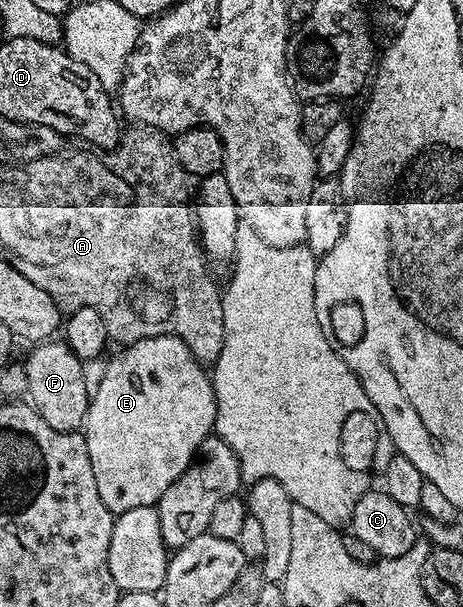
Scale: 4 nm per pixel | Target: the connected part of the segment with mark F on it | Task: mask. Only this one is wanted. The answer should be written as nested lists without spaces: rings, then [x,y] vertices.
[[[50,338],[38,343],[34,348],[37,349],[23,360],[28,399],[39,414],[39,418],[43,418],[43,422],[48,422],[54,430],[78,431],[84,425],[91,399],[91,393],[83,382],[82,360],[61,338]]]

